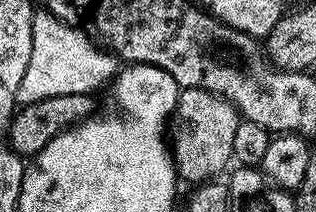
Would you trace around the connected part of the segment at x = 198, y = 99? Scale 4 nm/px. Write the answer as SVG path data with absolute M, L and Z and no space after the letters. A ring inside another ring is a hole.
M202 86L182 88L179 101L175 104L175 128L169 131L169 143L173 148L173 162L178 178L207 181L210 175L217 174L227 162L232 162L234 137L240 122L241 114L231 101Z

